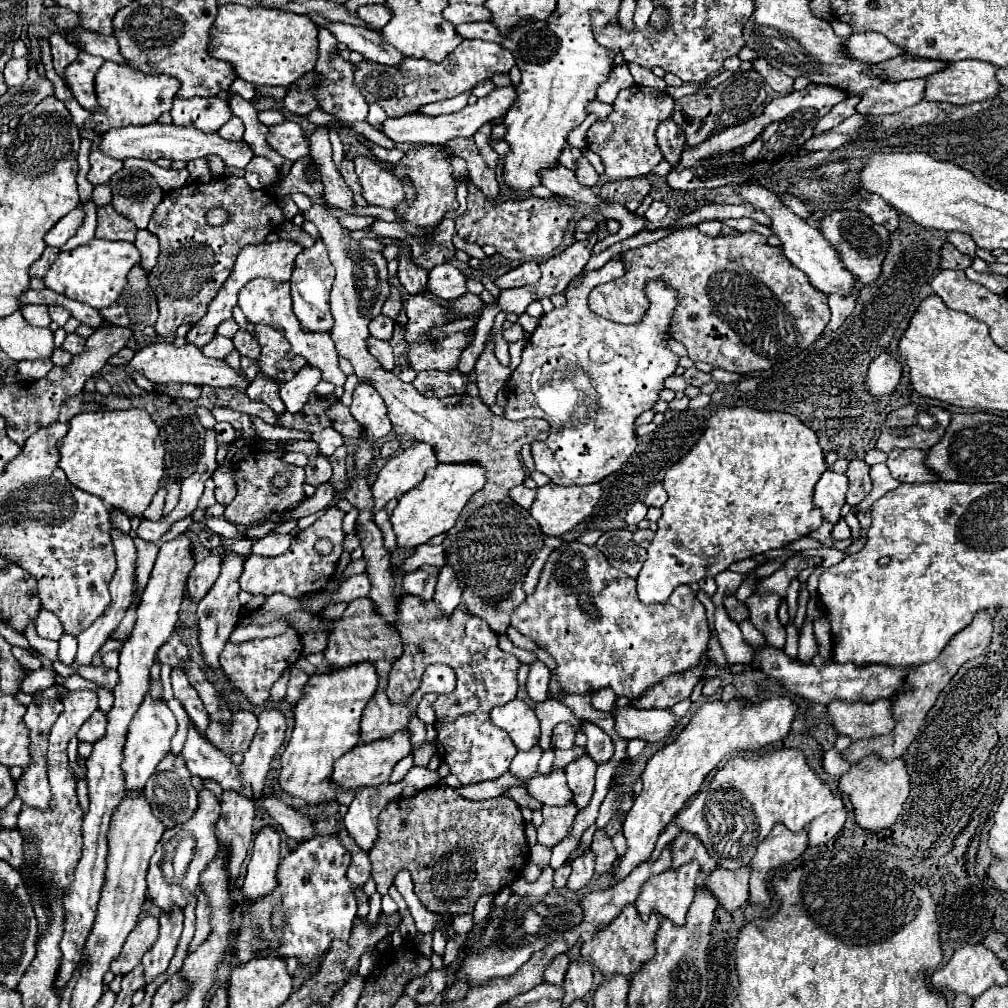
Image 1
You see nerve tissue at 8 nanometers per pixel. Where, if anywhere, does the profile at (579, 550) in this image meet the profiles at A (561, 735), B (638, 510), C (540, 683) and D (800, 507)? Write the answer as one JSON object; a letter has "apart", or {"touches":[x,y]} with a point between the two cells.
{"A":"apart","B":"apart","C":{"touches":[550,685]},"D":{"touches":[653,602]}}

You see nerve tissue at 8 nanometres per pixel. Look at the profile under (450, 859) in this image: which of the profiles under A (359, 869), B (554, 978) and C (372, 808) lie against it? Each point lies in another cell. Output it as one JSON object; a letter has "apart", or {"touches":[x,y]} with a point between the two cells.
{"A":{"touches":[371,864]},"B":"apart","C":{"touches":[378,828]}}

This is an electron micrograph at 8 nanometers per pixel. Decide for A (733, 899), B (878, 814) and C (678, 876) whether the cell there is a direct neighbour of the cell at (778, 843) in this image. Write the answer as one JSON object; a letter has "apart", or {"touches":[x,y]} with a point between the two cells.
{"A":{"touches":[748,883]},"B":"apart","C":"apart"}

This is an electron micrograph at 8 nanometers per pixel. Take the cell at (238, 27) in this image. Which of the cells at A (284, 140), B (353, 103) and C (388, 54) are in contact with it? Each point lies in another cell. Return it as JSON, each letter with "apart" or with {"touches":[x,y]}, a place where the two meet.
{"A":"apart","B":{"touches":[318,48]},"C":{"touches":[311,21]}}

